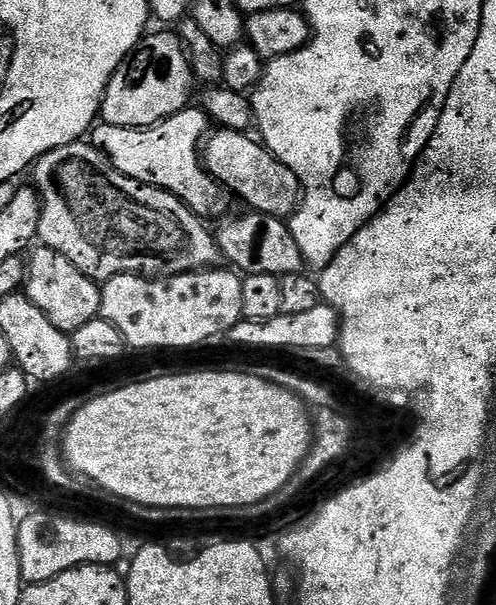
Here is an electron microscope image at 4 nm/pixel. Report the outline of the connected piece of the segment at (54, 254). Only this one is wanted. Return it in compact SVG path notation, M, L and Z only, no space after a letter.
M46 247L32 248L26 258L25 292L27 298L45 315L45 319L49 319L53 327L68 335L75 333L77 327L85 327L85 323L100 316L103 294L100 282L77 271L77 267L73 267L73 263L65 259L65 255Z

